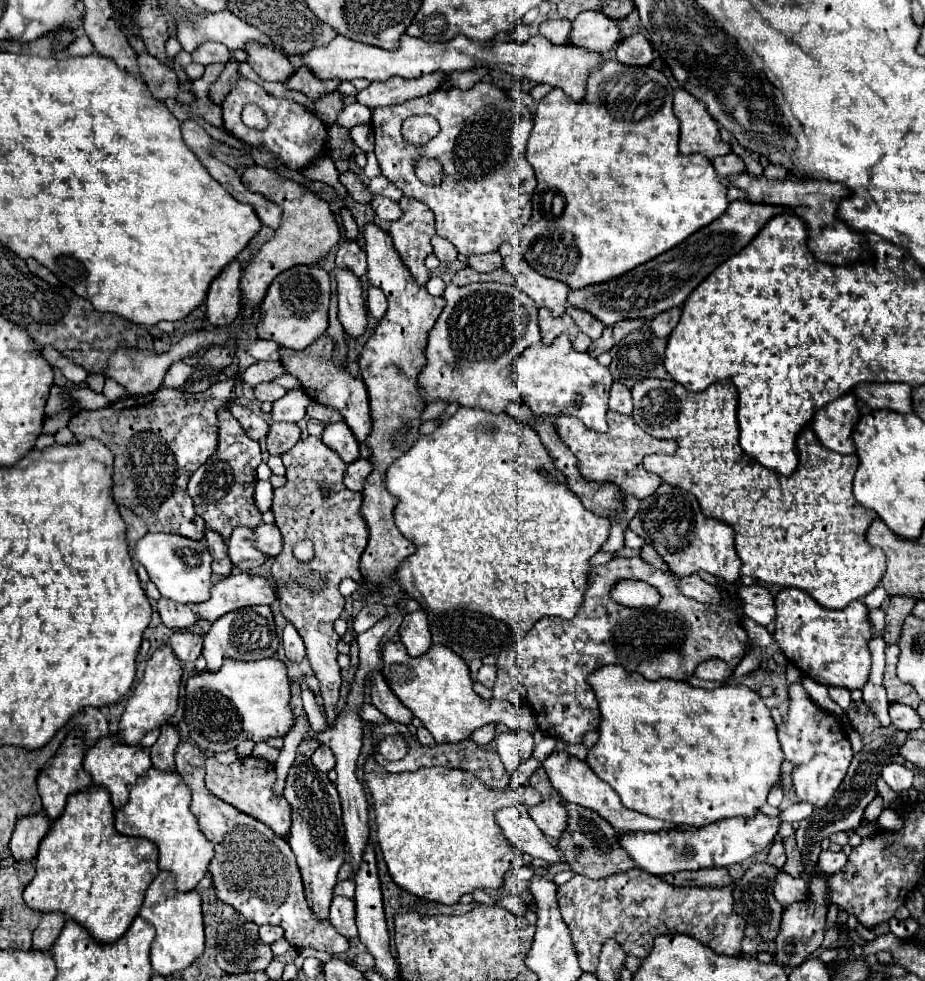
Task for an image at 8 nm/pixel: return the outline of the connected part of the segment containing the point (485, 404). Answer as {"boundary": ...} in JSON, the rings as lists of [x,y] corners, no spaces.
{"boundary":[[[477,282],[459,288],[455,284],[447,284],[447,306],[441,312],[433,330],[429,332],[427,340],[427,366],[419,376],[419,388],[423,390],[421,398],[425,402],[433,400],[459,402],[461,406],[477,406],[499,414],[507,408],[507,404],[521,402],[519,390],[511,380],[511,364],[515,358],[521,356],[521,352],[527,346],[539,340],[541,334],[537,326],[537,306],[517,286],[497,282]]]}

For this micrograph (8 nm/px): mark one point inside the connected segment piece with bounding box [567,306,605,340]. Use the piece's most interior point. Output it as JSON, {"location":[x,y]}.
{"location":[587,324]}

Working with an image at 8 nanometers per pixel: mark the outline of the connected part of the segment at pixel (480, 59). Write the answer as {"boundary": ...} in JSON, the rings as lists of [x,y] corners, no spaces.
{"boundary":[[[403,34],[399,40],[399,48],[395,50],[385,50],[379,46],[349,40],[345,36],[335,36],[323,48],[311,48],[309,52],[299,54],[297,58],[301,66],[309,68],[311,74],[315,74],[315,78],[321,78],[321,80],[367,78],[369,82],[385,82],[391,76],[419,78],[423,74],[435,74],[435,72],[451,74],[451,72],[463,72],[477,66],[485,66],[485,68],[495,68],[501,72],[509,72],[513,76],[533,80],[537,84],[549,84],[553,88],[561,88],[575,102],[585,96],[585,80],[589,76],[589,70],[603,60],[601,54],[587,52],[583,48],[555,46],[549,40],[545,40],[541,34],[535,34],[527,42],[521,42],[521,44],[519,42],[493,42],[491,46],[487,42],[475,42],[467,36],[457,36],[449,42],[425,42],[421,38],[411,38]]]}

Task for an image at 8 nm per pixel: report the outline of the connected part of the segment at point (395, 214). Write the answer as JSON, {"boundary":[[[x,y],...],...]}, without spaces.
{"boundary":[[[375,196],[373,200],[371,200],[371,208],[375,210],[375,214],[381,218],[381,220],[397,220],[399,216],[401,216],[401,208],[399,208],[399,204],[397,202],[393,202],[393,200],[389,200],[389,198],[383,198],[383,196]]]}

